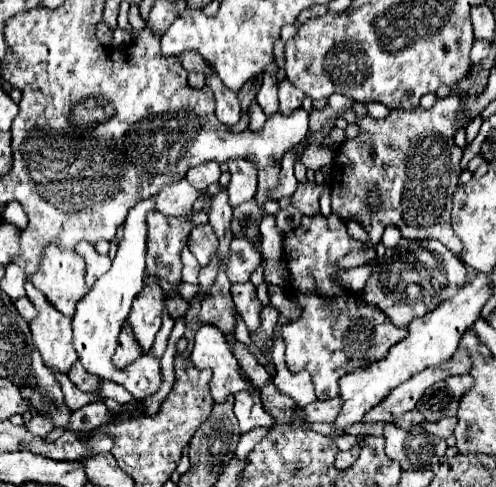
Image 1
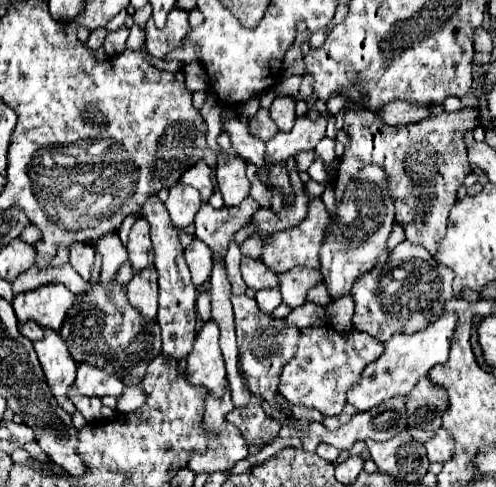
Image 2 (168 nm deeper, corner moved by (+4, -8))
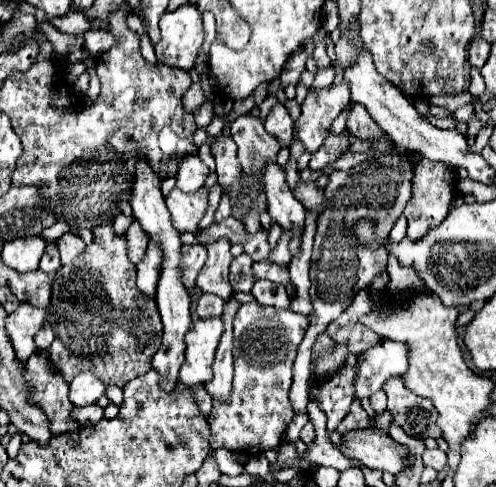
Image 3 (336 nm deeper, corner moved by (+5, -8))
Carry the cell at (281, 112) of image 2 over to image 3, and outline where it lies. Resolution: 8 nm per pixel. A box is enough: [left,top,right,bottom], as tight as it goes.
[265,104,293,146]

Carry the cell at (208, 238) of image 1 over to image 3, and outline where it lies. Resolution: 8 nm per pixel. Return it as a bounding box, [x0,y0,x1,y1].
[183,244,207,290]

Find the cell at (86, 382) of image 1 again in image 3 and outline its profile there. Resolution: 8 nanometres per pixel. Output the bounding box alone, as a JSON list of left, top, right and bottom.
[71,404,103,426]

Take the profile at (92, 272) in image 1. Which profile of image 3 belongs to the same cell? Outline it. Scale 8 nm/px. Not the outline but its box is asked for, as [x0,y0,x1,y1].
[57,232,87,266]

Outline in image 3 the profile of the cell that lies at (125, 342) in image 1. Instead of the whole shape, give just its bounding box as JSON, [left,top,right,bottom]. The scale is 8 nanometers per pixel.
[49,226,161,388]

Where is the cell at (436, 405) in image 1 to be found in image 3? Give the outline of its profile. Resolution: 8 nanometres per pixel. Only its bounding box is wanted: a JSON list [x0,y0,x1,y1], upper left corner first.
[383,378,441,440]

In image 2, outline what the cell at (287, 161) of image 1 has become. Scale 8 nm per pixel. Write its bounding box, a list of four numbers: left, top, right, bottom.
[194,196,258,260]

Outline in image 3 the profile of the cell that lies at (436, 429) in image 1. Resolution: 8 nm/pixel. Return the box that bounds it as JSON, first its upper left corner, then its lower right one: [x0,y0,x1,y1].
[423,448,447,470]

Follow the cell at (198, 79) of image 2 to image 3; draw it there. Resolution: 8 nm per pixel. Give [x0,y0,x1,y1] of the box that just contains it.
[183,82,205,112]

